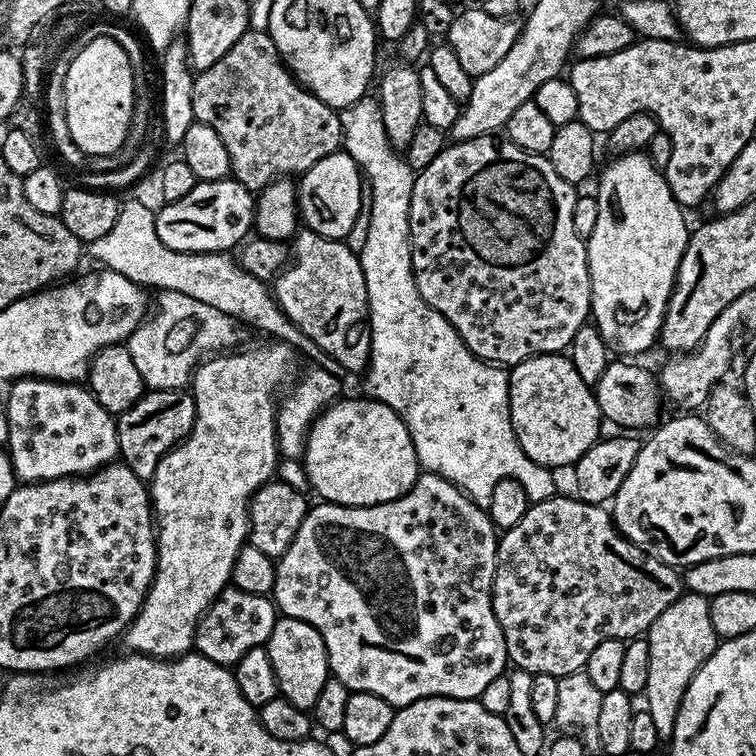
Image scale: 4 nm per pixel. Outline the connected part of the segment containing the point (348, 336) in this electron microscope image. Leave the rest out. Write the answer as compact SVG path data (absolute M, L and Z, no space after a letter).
M297 231L290 244L290 263L274 281L274 295L286 318L312 338L329 361L337 360L348 372L363 373L367 369L372 349L368 295L355 247L317 232Z

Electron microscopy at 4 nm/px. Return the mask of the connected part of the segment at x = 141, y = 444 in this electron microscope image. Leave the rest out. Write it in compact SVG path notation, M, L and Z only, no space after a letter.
M178 388L145 391L144 397L134 402L130 410L119 413L116 420L119 459L127 468L134 470L140 480L151 481L154 470L158 470L158 462L162 462L171 448L188 437L195 421L196 403L191 391Z

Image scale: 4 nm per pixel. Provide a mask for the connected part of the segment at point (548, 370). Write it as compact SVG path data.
M564 354L551 356L531 356L521 364L511 365L508 372L508 401L510 402L510 418L516 431L522 450L534 462L543 468L557 470L575 465L576 461L601 439L600 424L602 417L596 401L595 391L574 370L571 360Z

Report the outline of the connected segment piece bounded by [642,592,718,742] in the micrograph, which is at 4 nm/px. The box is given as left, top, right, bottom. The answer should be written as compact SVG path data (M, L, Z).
M696 592L680 595L658 618L646 633L650 646L650 675L646 677L646 686L642 693L646 710L657 728L661 741L672 739L674 722L678 718L678 710L682 706L682 698L686 694L686 686L698 674L700 667L714 654L718 637L714 626L710 626L709 597L699 596Z

